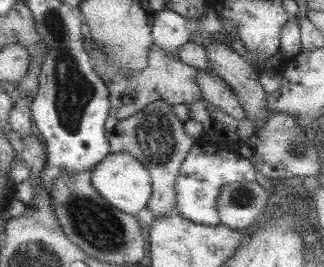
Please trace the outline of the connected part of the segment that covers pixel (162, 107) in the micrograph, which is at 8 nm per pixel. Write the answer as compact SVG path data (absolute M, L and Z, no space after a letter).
M156 101L134 115L118 122L112 132L107 133L111 153L128 153L136 156L151 172L153 179L153 196L148 209L154 219L176 212L178 204L177 179L188 155L197 146L199 139L186 133L184 121L174 113L174 105L166 101Z

